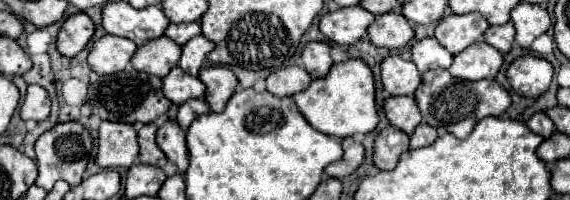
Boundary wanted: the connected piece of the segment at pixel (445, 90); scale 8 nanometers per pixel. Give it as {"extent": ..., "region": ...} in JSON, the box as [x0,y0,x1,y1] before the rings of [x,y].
{"extent":[414,70,510,138],"region":[[[428,70],[422,74],[422,82],[414,92],[416,104],[422,112],[422,120],[434,128],[444,128],[446,132],[466,138],[476,122],[480,122],[486,116],[498,116],[506,112],[510,106],[510,96],[508,92],[492,78],[478,80],[478,82],[468,82],[468,80],[458,80],[450,76],[448,70]]]}

